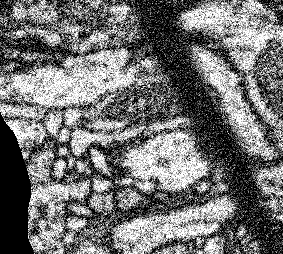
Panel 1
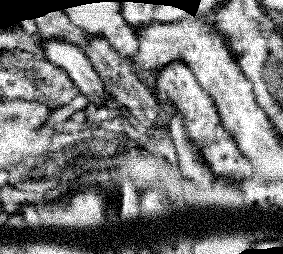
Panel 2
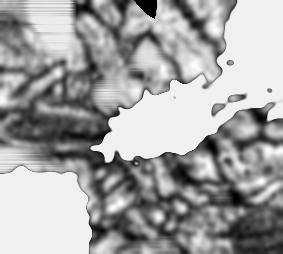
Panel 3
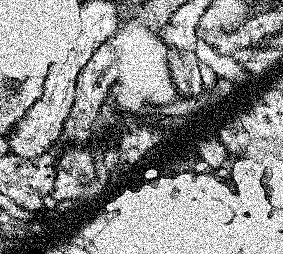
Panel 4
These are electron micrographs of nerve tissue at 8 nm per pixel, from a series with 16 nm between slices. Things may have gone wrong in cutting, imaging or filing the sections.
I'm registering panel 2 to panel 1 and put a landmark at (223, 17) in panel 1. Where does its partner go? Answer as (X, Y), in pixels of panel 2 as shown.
(238, 20)

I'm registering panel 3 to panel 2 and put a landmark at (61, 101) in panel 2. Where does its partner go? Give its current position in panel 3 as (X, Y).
(43, 68)

